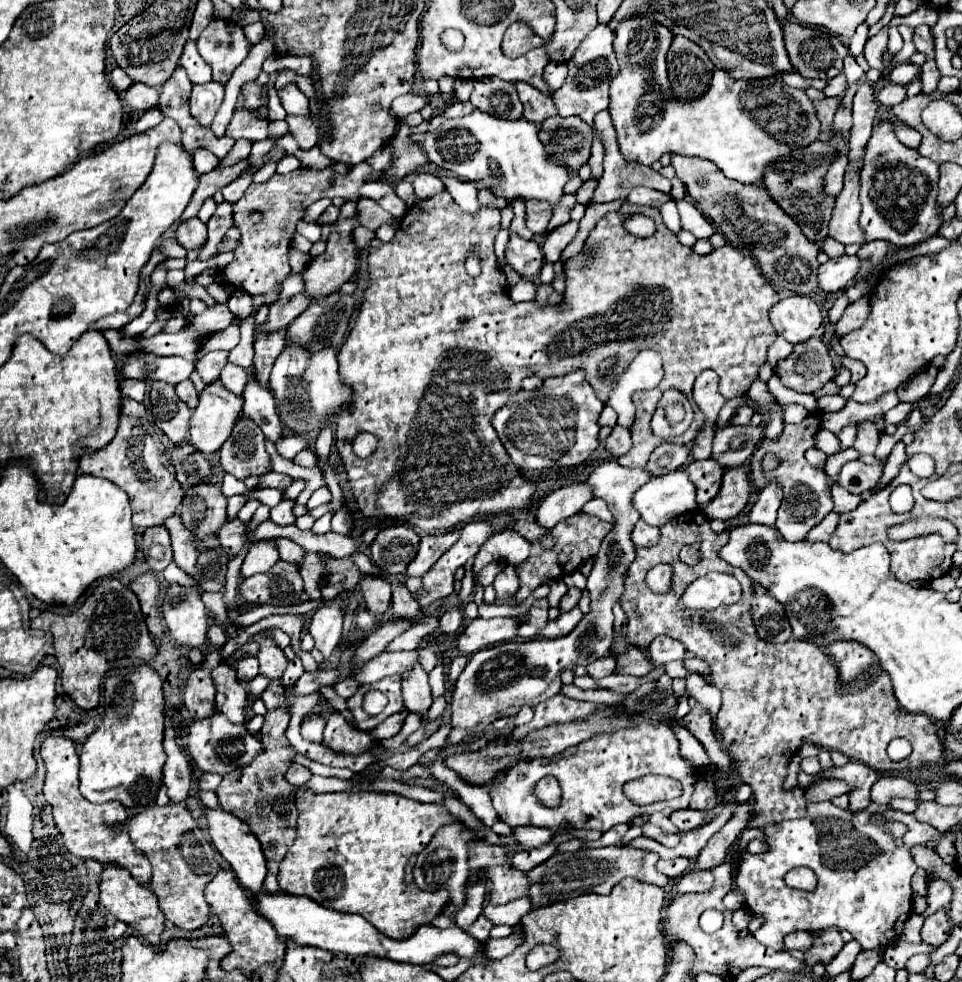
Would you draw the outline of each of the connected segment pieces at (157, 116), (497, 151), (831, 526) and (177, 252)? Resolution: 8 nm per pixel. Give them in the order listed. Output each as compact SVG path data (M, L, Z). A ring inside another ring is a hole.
M148 109L140 119L138 119L138 123L136 123L136 131L148 131L150 127L156 127L160 121L162 121L164 117L162 117L162 113L160 113L160 109Z
M472 111L460 119L446 119L436 131L414 135L416 141L424 143L424 151L432 163L442 169L466 177L468 181L492 181L490 191L496 197L508 201L514 199L538 199L546 201L552 209L564 195L564 185L570 177L568 169L550 161L544 151L544 143L538 139L538 127L526 119L506 121L496 119L482 111ZM464 167L468 171L464 171Z
M836 513L826 515L826 519L818 527L810 529L810 535L806 535L806 541L828 541L832 537L836 525L838 525L838 515Z
M174 241L174 243L164 243L162 245L162 255L166 255L168 259L174 259L174 257L184 257L186 251L178 245L178 241Z

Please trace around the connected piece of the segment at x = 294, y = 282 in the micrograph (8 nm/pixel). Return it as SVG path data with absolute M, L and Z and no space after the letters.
M292 275L292 277L288 277L288 279L282 283L282 289L280 289L278 299L282 299L282 297L290 297L290 295L300 293L300 291L302 291L302 287L304 287L304 283L302 283L300 279L302 279L300 275Z

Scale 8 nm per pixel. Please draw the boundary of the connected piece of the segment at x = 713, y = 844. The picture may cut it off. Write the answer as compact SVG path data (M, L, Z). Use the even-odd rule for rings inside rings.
M750 803L738 805L732 819L700 851L700 855L696 859L696 869L712 869L714 865L720 865L726 859L728 849L732 847L736 837L742 833L742 829L746 829L746 823L748 823L750 815L752 815Z

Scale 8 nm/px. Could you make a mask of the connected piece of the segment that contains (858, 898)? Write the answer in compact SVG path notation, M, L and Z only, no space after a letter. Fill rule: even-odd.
M830 801L808 803L806 809L808 815L804 819L762 827L768 841L766 853L740 855L736 891L744 897L744 905L752 915L764 917L764 925L754 937L766 947L782 951L784 937L792 931L816 933L846 929L864 951L886 949L900 937L902 925L912 913L910 881L916 873L912 847L936 845L946 833L914 821L914 815L894 811L890 805L878 805L874 801L864 811L840 809ZM872 813L906 823L908 833L900 839L892 839L886 831L868 823ZM792 867L812 869L818 877L818 887L814 891L788 887L784 875Z

